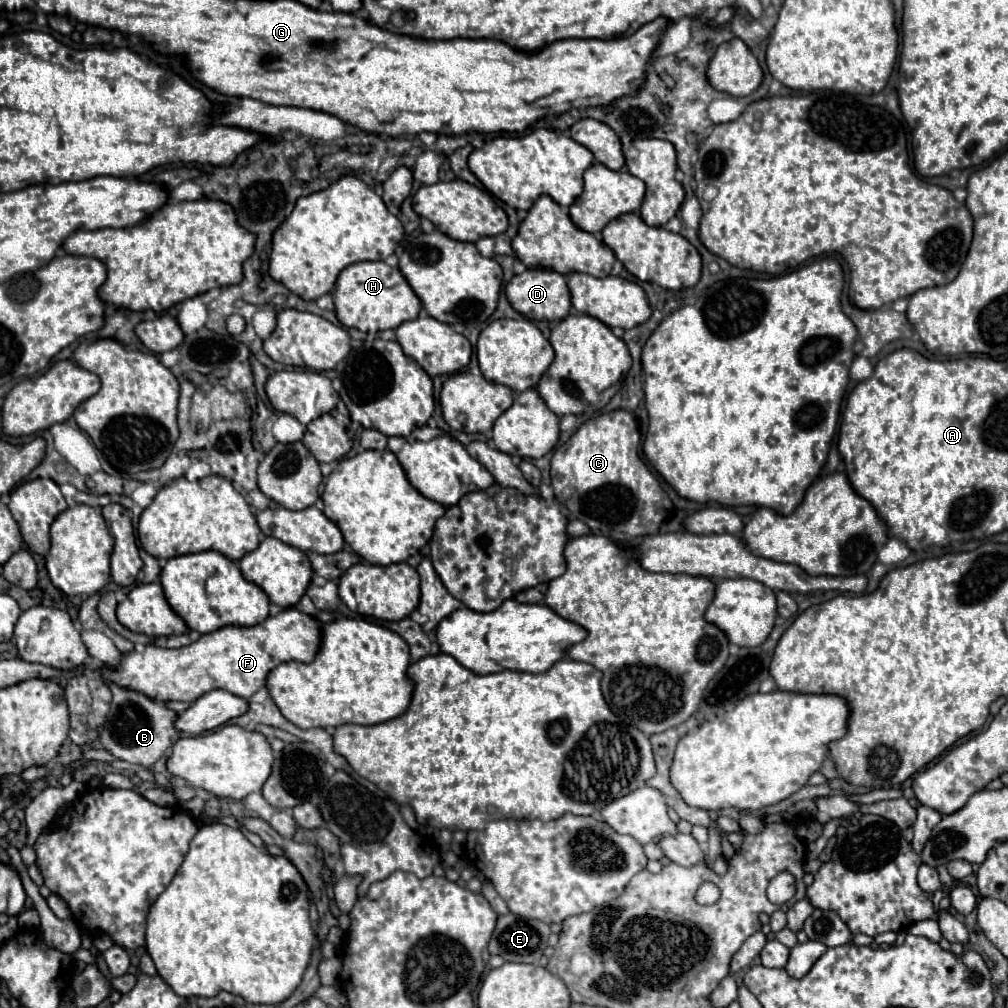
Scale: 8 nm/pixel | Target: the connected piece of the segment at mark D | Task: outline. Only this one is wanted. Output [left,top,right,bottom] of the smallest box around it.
[505,269,571,321]

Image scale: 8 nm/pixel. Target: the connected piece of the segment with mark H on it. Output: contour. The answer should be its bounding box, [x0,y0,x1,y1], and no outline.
[331,261,421,333]

